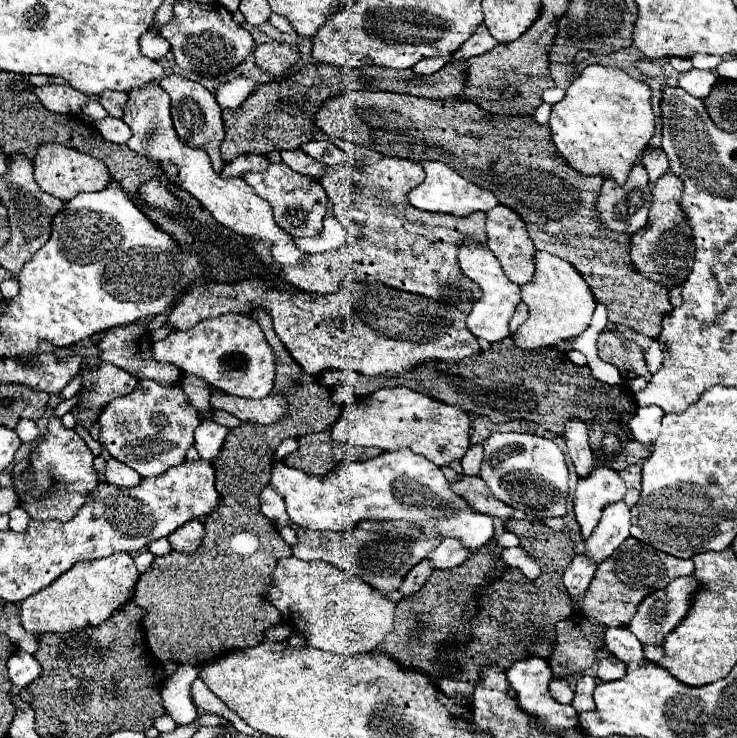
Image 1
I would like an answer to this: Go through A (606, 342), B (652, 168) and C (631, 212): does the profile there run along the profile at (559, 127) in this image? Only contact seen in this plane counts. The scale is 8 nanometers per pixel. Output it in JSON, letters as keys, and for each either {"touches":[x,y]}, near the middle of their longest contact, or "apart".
{"A":"apart","B":{"touches":[643,153]},"C":{"touches":[627,177]}}

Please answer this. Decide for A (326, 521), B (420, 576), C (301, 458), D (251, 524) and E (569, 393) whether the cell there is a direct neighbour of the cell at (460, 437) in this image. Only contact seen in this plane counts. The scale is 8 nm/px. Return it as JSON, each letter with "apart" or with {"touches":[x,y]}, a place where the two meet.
{"A":{"touches":[416,453]},"B":"apart","C":{"touches":[351,444]},"D":{"touches":[337,419]},"E":{"touches":[390,387]}}

